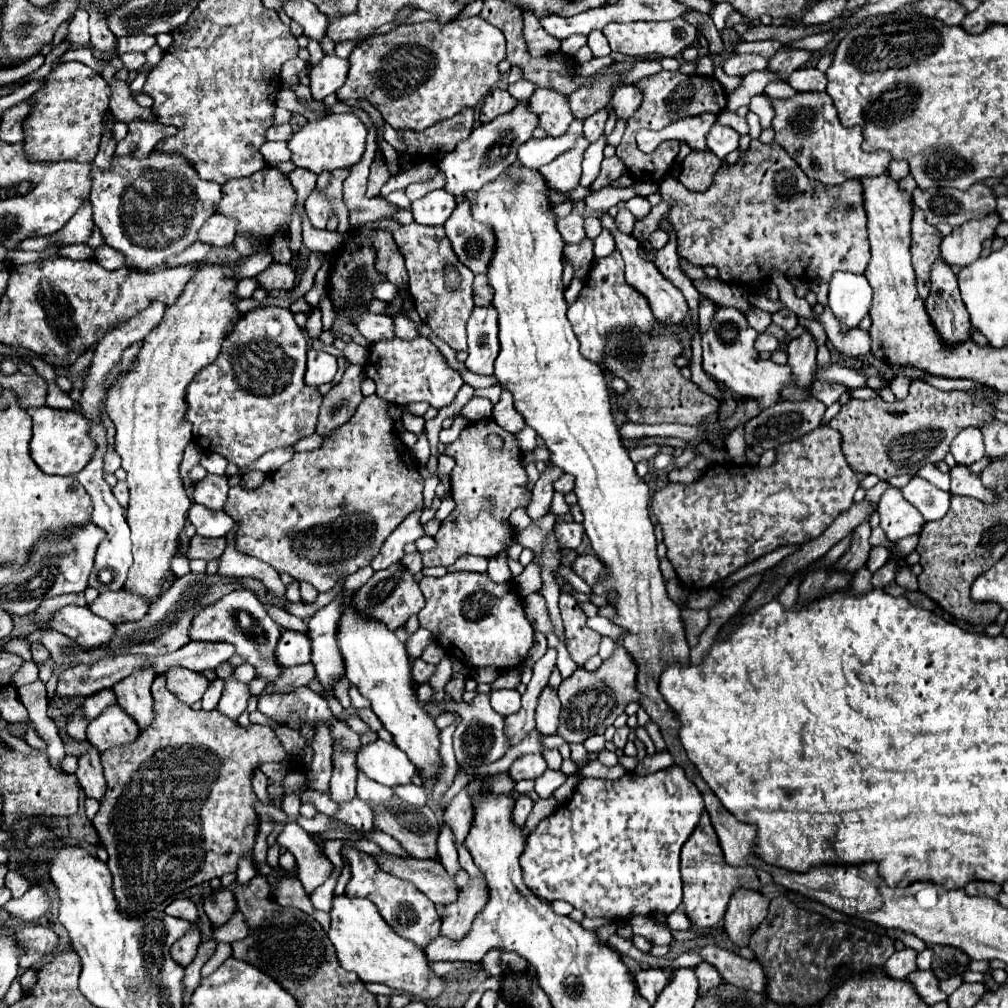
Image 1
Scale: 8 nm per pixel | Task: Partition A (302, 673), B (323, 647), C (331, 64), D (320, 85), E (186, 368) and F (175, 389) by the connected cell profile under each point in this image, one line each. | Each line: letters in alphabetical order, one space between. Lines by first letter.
A
B
C D
E F

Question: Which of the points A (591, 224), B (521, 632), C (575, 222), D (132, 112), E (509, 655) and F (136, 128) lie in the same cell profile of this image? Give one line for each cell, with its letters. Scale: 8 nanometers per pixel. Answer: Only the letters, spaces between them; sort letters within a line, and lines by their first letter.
A
B E
C
D
F

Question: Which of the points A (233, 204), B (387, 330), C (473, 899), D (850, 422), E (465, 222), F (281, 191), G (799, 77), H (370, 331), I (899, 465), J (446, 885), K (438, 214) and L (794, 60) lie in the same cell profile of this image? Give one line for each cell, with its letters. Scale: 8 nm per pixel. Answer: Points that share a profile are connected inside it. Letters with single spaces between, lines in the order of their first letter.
A F
B H
C
D I
E
G
J
K
L

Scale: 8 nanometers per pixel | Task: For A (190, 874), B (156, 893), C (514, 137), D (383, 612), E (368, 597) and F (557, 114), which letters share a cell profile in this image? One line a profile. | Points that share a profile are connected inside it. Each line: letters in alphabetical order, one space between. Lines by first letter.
A B
C
D E
F

